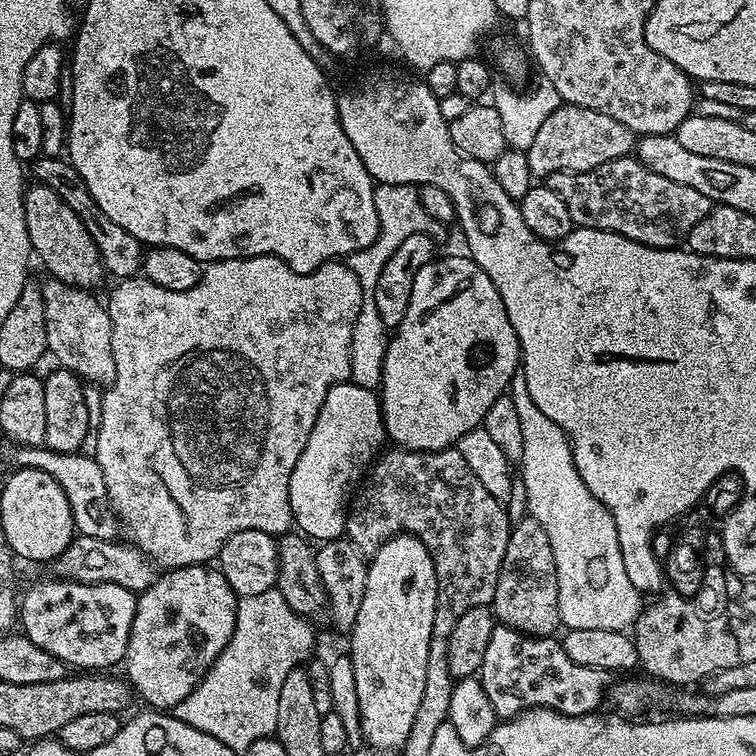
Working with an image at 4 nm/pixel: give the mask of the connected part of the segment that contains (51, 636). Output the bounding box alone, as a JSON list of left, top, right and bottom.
[18,578,137,670]

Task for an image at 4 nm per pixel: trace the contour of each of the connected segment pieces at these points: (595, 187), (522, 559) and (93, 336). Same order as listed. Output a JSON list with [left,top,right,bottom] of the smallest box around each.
[[546,155,714,248],[490,515,561,636],[42,278,116,385]]

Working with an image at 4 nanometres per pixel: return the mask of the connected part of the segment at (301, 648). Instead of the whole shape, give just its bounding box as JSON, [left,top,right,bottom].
[174,590,316,753]

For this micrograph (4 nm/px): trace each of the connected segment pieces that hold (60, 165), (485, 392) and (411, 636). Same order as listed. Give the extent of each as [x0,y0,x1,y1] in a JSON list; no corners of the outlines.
[[30,154,145,278],[378,255,521,452],[350,536,438,753]]

